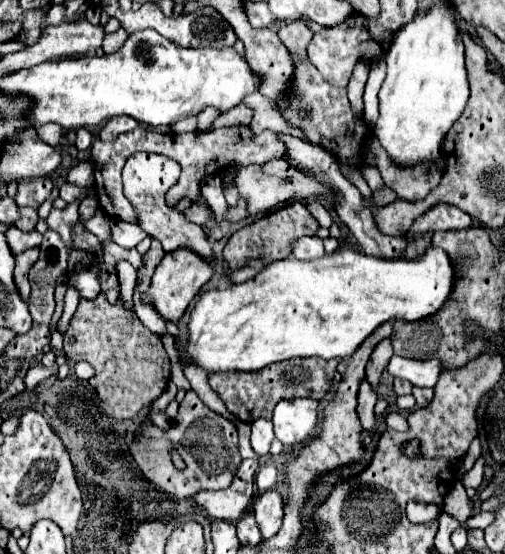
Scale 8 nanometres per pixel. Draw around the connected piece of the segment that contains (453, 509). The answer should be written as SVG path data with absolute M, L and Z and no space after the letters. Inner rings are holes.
M457 482L452 486L444 499L444 511L458 522L466 522L472 512L472 501L467 496L464 486Z

